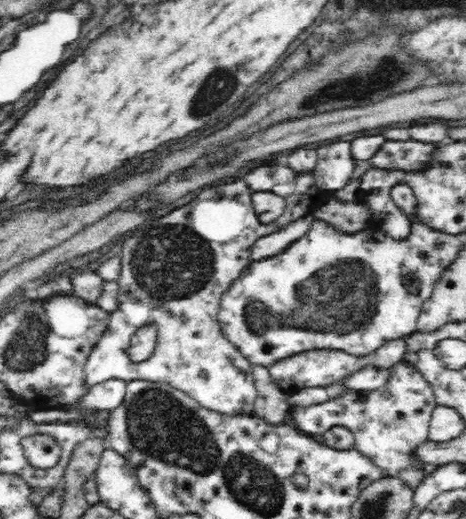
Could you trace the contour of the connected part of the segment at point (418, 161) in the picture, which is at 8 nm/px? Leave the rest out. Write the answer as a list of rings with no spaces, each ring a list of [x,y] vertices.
[[[386,141],[383,147],[370,159],[375,167],[418,172],[429,169],[438,162],[442,143],[428,141]]]

